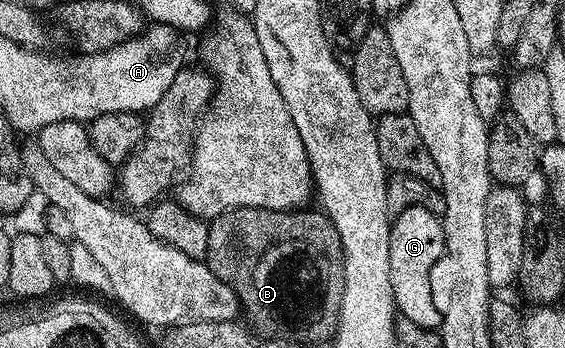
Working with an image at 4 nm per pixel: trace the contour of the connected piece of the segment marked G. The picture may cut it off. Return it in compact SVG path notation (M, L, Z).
M404 208L404 212L393 215L388 248L390 283L394 293L394 305L403 319L412 321L420 328L437 331L442 324L440 312L432 301L432 268L446 250L444 228L439 215L428 212L428 208Z

